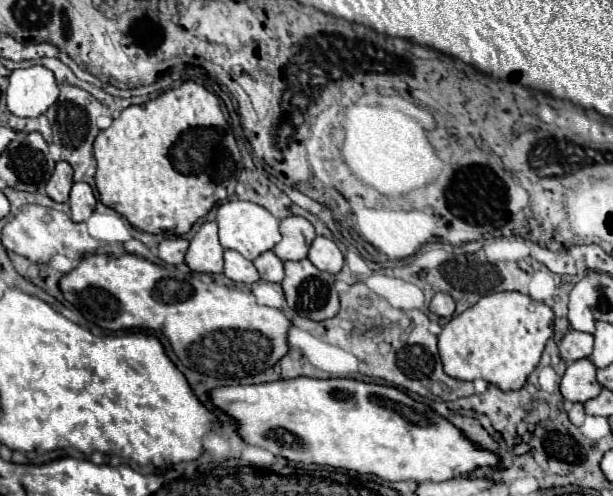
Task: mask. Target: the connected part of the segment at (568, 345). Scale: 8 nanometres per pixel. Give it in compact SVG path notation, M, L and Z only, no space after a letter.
M568 330L560 342L560 356L566 362L576 362L580 358L588 358L592 354L594 336L578 330Z

